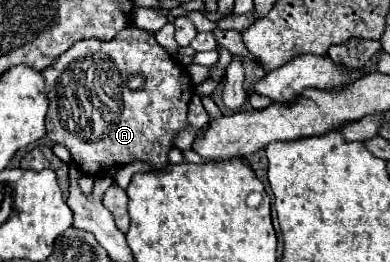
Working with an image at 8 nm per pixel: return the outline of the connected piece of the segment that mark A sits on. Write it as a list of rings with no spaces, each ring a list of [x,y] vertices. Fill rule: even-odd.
[[[126,27],[110,41],[78,41],[48,69],[44,69],[44,77],[50,99],[46,113],[46,135],[52,143],[64,145],[72,153],[72,161],[84,175],[106,175],[112,167],[134,161],[148,161],[154,165],[154,169],[168,165],[172,139],[188,125],[186,115],[194,95],[194,85],[188,71],[156,43],[154,33],[138,27]]]

